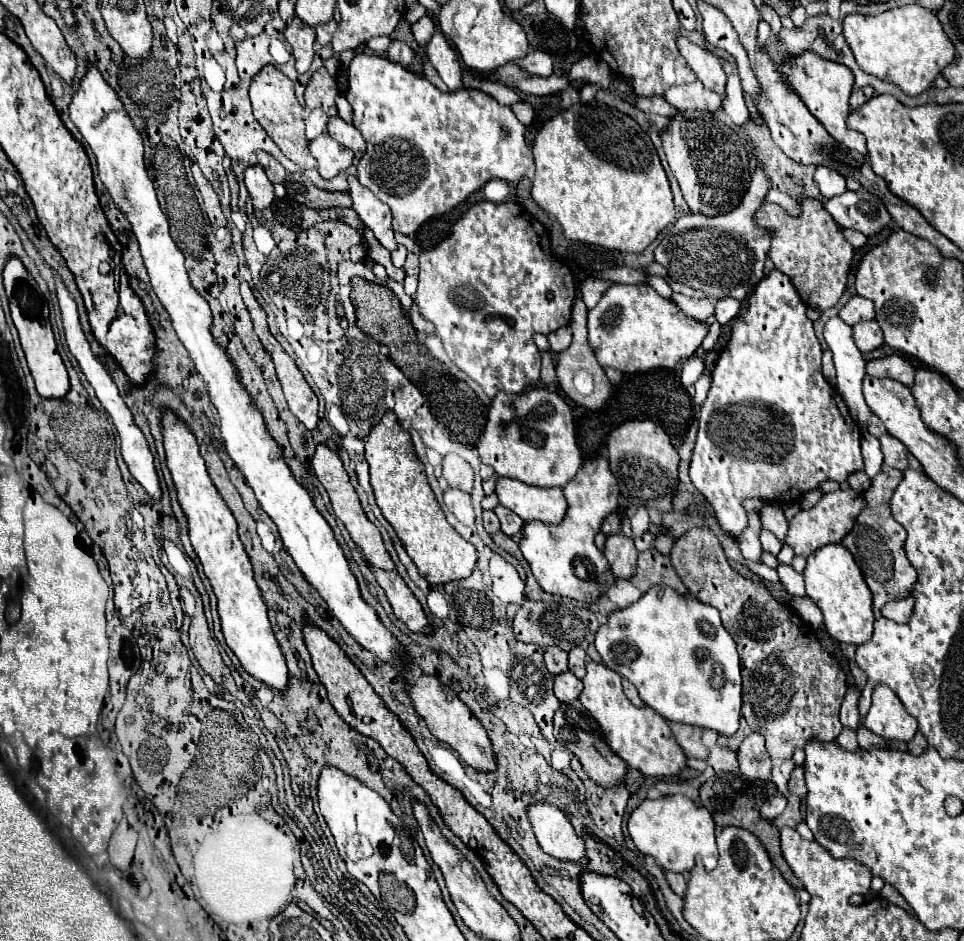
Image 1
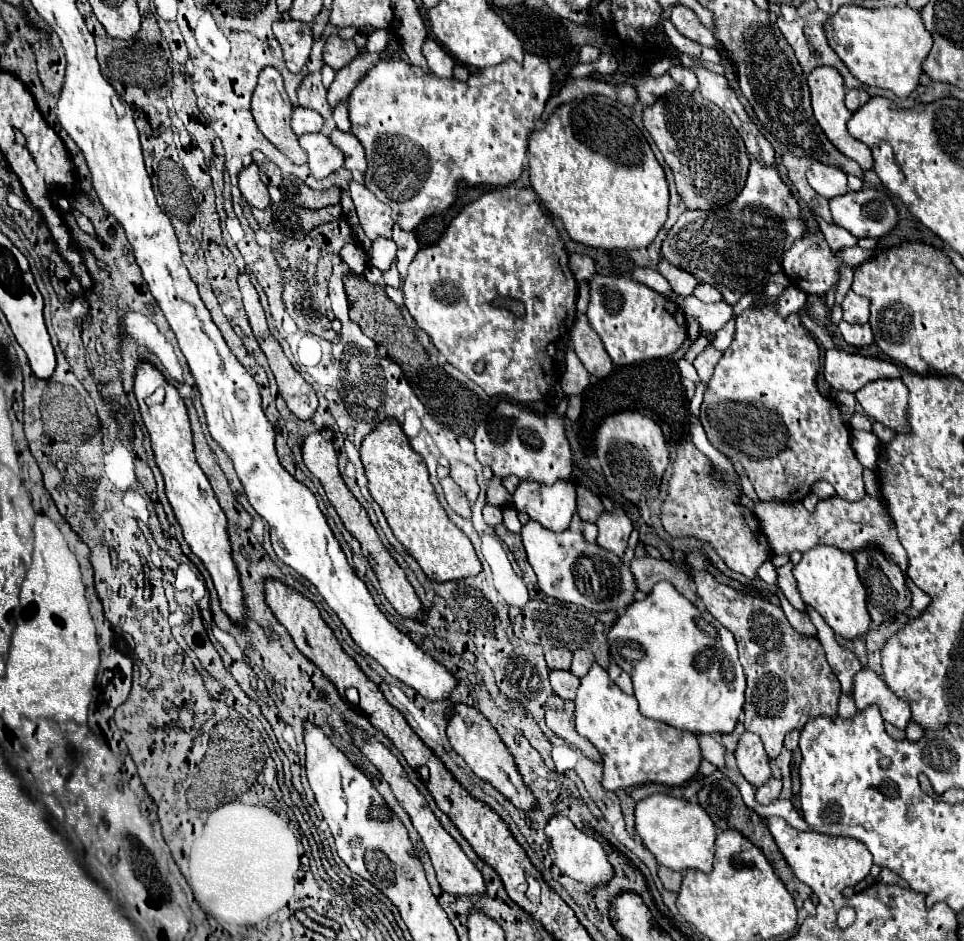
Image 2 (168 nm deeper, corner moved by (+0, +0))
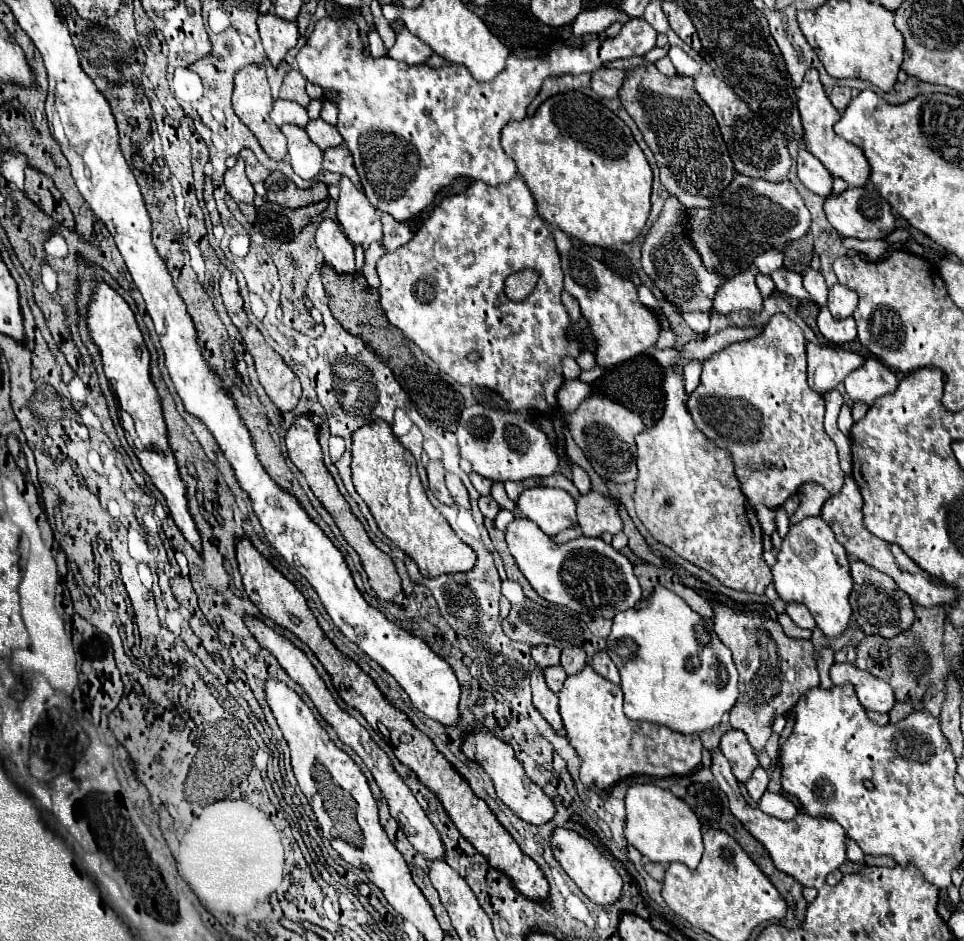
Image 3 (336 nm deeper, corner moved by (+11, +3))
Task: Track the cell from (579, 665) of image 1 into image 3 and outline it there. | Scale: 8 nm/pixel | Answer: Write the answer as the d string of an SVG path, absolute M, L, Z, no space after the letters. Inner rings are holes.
M564 648L562 650L562 668L566 674L576 674L586 666L586 654L580 648Z

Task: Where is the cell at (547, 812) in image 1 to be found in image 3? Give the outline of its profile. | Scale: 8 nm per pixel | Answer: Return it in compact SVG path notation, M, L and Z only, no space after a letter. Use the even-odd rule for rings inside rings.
M554 828L552 838L550 838L550 848L554 858L558 860L558 864L562 866L562 870L574 880L574 884L596 904L612 904L614 900L620 898L622 892L622 878L616 872L616 868L606 860L606 856L602 856L596 846L586 840L584 836L580 836L574 830L566 830L566 828Z

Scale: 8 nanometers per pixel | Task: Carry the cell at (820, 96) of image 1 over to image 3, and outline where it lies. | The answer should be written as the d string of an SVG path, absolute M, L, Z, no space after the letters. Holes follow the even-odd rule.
M810 68L806 72L804 82L802 82L800 90L798 90L798 110L800 110L802 126L804 126L804 134L806 134L806 150L816 154L816 158L830 170L832 176L838 176L838 178L846 180L850 186L864 186L864 182L870 176L868 162L864 160L864 154L860 152L860 148L856 148L854 144L842 140L832 130L832 126L840 120L840 114L830 104L816 68Z

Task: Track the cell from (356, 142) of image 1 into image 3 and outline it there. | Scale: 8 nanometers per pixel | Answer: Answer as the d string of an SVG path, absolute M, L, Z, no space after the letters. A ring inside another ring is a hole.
M336 146L336 148L328 148L324 152L324 162L322 162L322 168L328 170L328 172L338 172L338 174L344 174L348 176L356 188L360 188L360 178L358 178L358 172L354 168L354 162L352 162L352 156L348 152L346 146Z

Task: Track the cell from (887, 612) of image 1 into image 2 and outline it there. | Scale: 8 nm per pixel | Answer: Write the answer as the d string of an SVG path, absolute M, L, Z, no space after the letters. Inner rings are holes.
M865 495L861 501L855 501L855 503L839 499L839 497L831 497L825 501L819 501L815 513L807 513L801 503L781 503L781 499L769 499L769 501L753 503L753 511L761 519L763 533L767 535L771 549L777 555L791 555L793 551L803 553L819 543L839 547L841 551L847 551L847 553L859 553L859 551L865 551L867 547L881 549L887 561L899 565L899 569L903 571L907 587L913 593L911 607L915 611L925 611L929 607L931 603L929 595L907 577L907 551L903 551L903 545L897 539L893 519L889 517L889 513L885 511L883 503L877 497Z

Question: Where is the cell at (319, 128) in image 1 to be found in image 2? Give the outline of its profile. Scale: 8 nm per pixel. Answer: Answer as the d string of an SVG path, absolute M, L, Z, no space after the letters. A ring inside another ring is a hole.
M295 107L291 115L291 129L295 135L303 133L317 133L323 127L323 117L317 111L305 109L305 107Z

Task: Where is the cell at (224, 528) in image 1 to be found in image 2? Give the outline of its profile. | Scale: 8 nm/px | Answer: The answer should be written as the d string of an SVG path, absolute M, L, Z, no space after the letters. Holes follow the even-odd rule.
M141 361L135 367L133 377L133 389L139 403L139 409L143 413L145 427L149 431L151 447L155 453L155 463L165 479L165 493L167 499L175 511L175 517L183 529L185 541L193 549L193 553L203 561L207 571L211 573L213 585L219 593L219 601L223 611L237 623L245 621L245 605L243 605L243 591L239 585L239 573L231 559L231 543L227 537L227 517L221 511L215 493L199 469L193 453L193 437L191 437L191 425L187 417L187 409L183 399L179 397L179 391L165 381L161 371L151 365L149 361ZM161 391L163 399L155 399L155 393Z

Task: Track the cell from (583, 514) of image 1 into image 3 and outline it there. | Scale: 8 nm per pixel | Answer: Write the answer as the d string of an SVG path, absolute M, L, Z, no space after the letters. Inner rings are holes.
M516 518L506 528L506 542L520 572L548 602L566 606L572 600L574 612L582 612L592 618L614 618L618 612L636 606L642 596L640 584L632 572L632 562L600 538L580 536L566 544L556 544L550 536L540 532L532 520Z

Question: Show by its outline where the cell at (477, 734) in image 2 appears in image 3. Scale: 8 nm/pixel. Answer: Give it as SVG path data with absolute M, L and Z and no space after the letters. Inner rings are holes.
M474 722L470 726L470 730L462 736L462 742L460 742L460 752L470 760L470 762L476 762L480 764L480 768L492 778L492 784L494 784L494 790L496 790L496 796L522 820L534 824L534 826L540 826L544 822L548 822L552 816L554 816L554 804L552 800L540 790L540 786L536 786L526 774L524 774L524 768L522 764L516 760L514 756L514 750L510 744L504 744L502 740L498 740L492 732L488 732L488 728L480 722Z

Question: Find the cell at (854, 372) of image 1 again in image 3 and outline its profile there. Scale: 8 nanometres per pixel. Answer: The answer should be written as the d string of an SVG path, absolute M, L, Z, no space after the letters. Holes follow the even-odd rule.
M808 268L808 270L804 272L804 288L808 290L808 294L812 296L812 300L814 300L820 308L824 308L824 306L828 304L828 288L826 288L824 278L820 276L820 272Z

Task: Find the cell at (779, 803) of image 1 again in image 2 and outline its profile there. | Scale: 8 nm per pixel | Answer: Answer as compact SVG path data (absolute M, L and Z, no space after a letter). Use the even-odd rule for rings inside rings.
M771 777L769 781L765 781L765 783L757 789L757 795L755 795L755 797L757 797L759 803L767 805L767 803L775 801L775 799L779 797L779 793L781 793L781 779Z

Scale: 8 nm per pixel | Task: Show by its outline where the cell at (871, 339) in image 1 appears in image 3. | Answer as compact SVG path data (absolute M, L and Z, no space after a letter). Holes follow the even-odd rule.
M820 308L818 314L818 328L824 334L826 340L834 344L844 344L852 342L856 338L856 324L854 318L844 318L844 320L834 320L828 308Z

